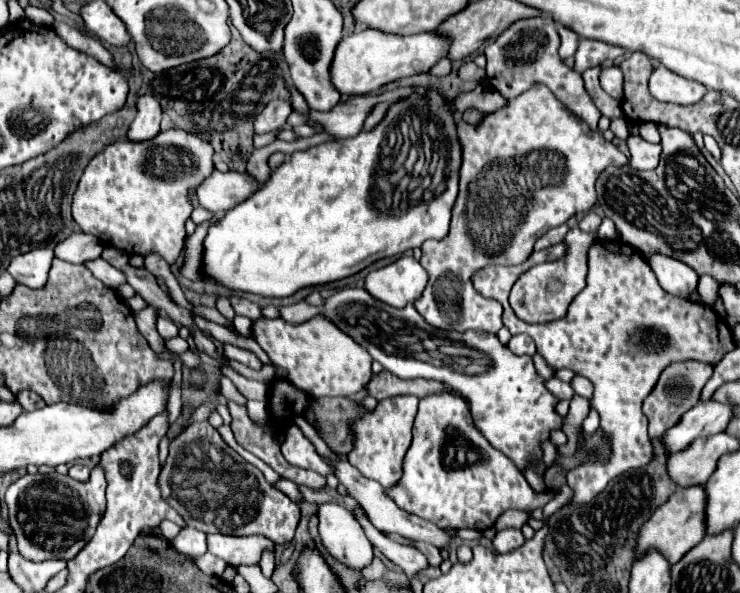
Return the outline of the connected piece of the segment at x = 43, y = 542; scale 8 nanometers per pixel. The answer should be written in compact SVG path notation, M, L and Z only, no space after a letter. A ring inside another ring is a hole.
M100 466L92 470L88 482L76 482L62 474L24 474L6 490L8 520L18 538L18 550L24 558L40 562L48 558L74 558L92 538L106 510L106 480Z

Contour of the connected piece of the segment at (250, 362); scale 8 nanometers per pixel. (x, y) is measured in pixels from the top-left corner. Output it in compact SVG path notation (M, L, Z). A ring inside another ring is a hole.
M224 344L224 356L226 358L232 358L232 360L238 360L254 370L258 370L262 366L262 362L258 360L258 356L250 350L244 350L244 348L238 348L238 346L232 346L232 344Z

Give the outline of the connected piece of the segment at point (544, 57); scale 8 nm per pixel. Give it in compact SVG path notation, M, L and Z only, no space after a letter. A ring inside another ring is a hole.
M536 16L514 22L510 28L506 28L496 40L492 40L484 54L486 54L486 82L492 88L498 88L498 92L504 98L514 98L528 90L534 82L546 84L556 98L560 98L562 104L566 104L576 116L580 116L592 130L598 130L598 118L600 112L592 104L588 92L584 90L582 76L568 68L562 58L558 56L560 36L554 28L554 20L550 16Z

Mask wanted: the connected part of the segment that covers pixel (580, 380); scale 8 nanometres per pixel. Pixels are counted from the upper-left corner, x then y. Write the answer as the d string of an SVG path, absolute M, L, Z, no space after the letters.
M574 376L572 378L572 382L570 382L570 386L574 388L574 392L576 394L580 394L580 396L584 396L584 398L592 398L592 382L588 380L588 378L584 378L584 376Z

